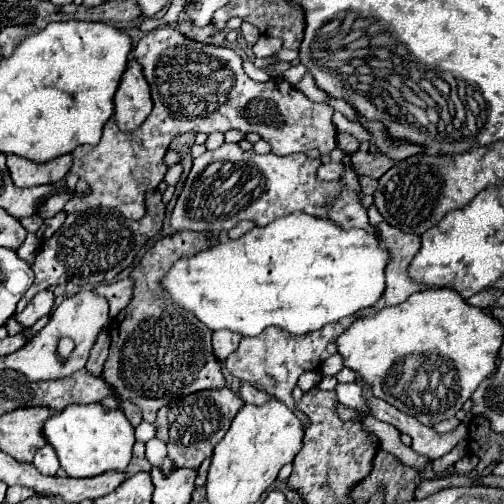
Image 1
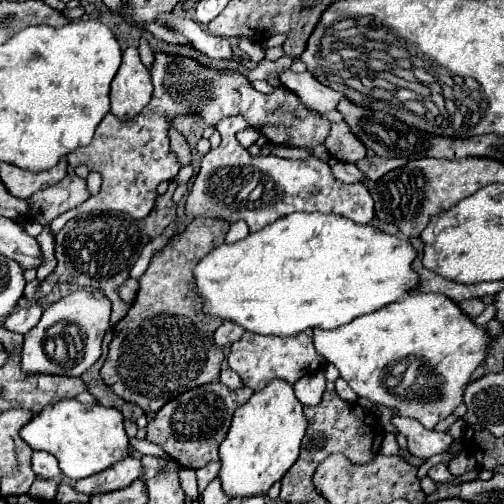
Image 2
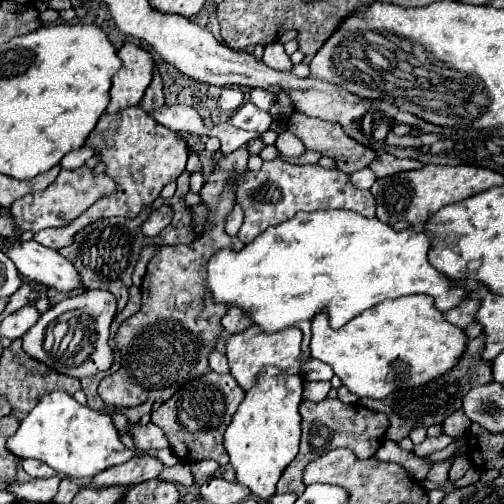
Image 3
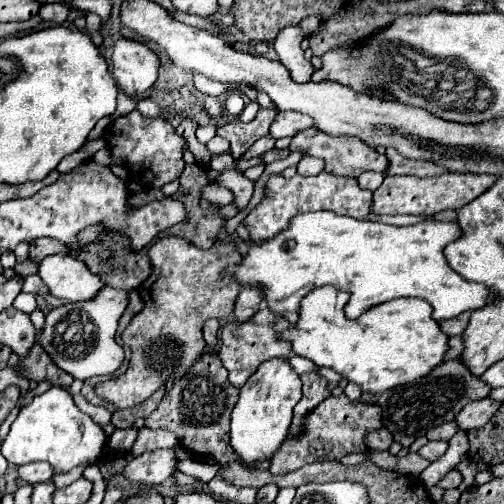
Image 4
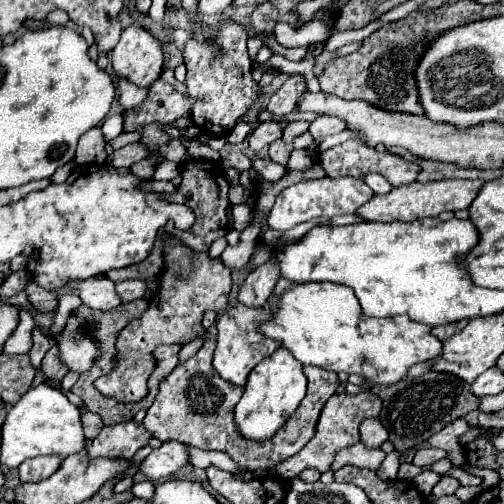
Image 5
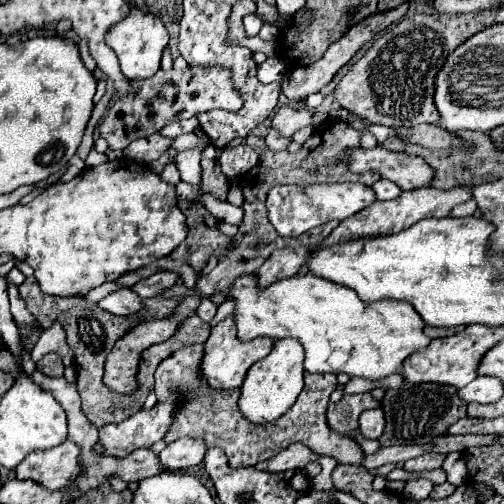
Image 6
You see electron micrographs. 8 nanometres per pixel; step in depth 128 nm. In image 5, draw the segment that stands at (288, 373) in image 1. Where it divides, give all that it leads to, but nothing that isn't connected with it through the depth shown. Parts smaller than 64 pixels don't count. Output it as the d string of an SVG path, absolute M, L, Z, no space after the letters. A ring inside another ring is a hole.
M236 302L236 306L228 308L220 316L220 320L216 322L218 344L216 344L216 350L214 350L212 366L220 374L222 380L228 380L230 384L236 384L236 386L244 386L250 370L260 360L264 360L266 356L270 356L274 350L278 350L282 346L278 340L272 340L272 338L268 338L268 336L264 336L264 334L260 334L256 330L258 324L268 320L270 316L272 316L272 312L268 310L268 306L264 306L264 308L248 308L248 306L240 304L240 302Z

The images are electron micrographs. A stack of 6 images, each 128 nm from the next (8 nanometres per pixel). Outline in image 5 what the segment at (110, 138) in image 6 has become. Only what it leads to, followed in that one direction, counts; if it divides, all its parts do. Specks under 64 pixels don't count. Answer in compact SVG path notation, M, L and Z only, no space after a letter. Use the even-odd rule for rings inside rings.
M158 78L150 84L140 108L124 110L124 132L138 132L144 124L174 124L196 104L194 96L182 96L170 82Z

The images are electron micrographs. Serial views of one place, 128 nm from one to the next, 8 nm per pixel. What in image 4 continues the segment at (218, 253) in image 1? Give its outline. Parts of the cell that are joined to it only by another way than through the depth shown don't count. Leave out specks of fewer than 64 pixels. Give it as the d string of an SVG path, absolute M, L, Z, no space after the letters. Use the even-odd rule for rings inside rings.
M308 212L294 216L288 230L262 246L250 246L242 264L238 268L228 268L224 278L262 288L268 308L276 314L288 310L296 312L300 300L314 286L332 284L352 294L346 304L348 318L358 318L368 308L394 298L418 296L432 304L432 318L442 322L462 312L484 308L492 294L484 284L466 282L446 264L442 252L446 244L460 236L462 230L458 222L426 220L414 226L390 226L338 216L334 212Z

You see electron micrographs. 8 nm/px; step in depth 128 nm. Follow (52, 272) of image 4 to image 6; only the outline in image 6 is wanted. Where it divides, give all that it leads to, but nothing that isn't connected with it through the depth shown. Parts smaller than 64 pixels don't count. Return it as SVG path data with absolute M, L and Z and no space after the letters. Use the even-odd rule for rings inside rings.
M124 288L106 296L102 302L98 302L98 306L114 316L132 316L144 308L144 302L140 296L136 296L136 292L130 292L130 288Z

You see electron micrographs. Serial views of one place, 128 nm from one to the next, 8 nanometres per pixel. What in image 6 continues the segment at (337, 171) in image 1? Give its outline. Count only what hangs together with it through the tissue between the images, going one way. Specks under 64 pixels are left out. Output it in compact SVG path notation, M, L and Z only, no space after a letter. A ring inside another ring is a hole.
M384 178L378 180L372 188L374 188L374 192L376 192L376 196L378 196L380 200L394 200L394 198L400 196L400 192L402 192L396 184L392 184L390 180L384 180Z

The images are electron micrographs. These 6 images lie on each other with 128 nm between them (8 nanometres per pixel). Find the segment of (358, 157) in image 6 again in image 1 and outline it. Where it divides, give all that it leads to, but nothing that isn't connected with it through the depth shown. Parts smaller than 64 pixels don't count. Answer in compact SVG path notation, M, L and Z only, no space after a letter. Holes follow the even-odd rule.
M340 132L340 134L336 136L336 146L338 146L340 150L344 150L346 154L354 154L354 152L360 148L360 140L354 138L352 134Z

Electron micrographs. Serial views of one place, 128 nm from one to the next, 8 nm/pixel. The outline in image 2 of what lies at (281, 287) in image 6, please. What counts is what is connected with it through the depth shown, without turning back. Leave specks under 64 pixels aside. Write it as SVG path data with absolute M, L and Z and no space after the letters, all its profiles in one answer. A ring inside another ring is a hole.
M410 294L396 304L360 316L352 320L352 324L344 324L332 332L314 328L316 350L338 368L340 376L360 398L394 408L400 416L416 418L428 430L450 416L462 402L464 384L468 384L472 372L484 360L488 342L484 328L478 328L450 298L442 294Z

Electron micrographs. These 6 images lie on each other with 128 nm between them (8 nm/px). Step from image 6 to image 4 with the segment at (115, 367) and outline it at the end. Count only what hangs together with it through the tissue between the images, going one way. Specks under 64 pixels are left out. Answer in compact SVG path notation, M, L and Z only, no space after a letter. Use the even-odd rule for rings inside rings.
M162 236L148 252L152 262L150 278L138 288L144 308L132 318L122 332L122 340L132 350L128 370L112 380L96 384L96 394L116 404L116 408L130 408L150 398L158 386L170 386L202 356L206 342L202 338L202 326L208 318L224 320L230 316L240 284L222 280L222 272L228 266L240 264L240 252L226 242L216 242L208 250L200 250L184 238Z

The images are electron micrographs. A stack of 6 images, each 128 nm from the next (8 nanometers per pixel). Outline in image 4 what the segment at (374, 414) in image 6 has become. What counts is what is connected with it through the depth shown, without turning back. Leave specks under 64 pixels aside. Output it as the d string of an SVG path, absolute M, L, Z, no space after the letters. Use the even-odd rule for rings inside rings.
M378 428L376 432L368 432L364 444L368 446L368 450L388 450L388 446L392 444L392 434L388 434L384 428Z

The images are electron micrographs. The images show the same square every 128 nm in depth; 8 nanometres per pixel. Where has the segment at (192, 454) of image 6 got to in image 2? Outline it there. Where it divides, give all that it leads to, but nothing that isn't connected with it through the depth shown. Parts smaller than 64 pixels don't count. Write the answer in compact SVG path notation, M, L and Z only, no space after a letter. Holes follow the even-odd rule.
M128 456L96 476L88 476L84 480L78 480L74 488L82 494L88 494L88 496L100 494L100 492L112 492L112 490L120 490L120 488L130 486L134 480L142 478L142 474L144 474L144 466L142 466L140 458Z

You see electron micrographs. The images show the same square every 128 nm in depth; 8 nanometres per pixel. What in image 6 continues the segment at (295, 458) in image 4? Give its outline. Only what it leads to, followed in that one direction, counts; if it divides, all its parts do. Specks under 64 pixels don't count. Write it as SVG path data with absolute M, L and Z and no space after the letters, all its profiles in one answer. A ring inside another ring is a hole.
M344 394L340 404L330 404L328 408L328 424L332 430L348 434L350 430L358 428L358 416L368 408L378 408L380 404L370 394Z

